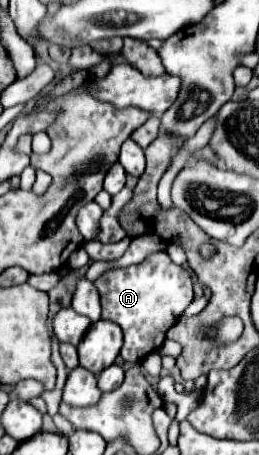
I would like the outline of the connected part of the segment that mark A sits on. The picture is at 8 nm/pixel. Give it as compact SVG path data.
M156 251L138 265L108 269L94 285L102 301L102 319L118 323L124 331L120 355L128 363L138 363L152 351L158 351L166 339L166 331L192 301L190 273L182 265L176 265L166 251Z

